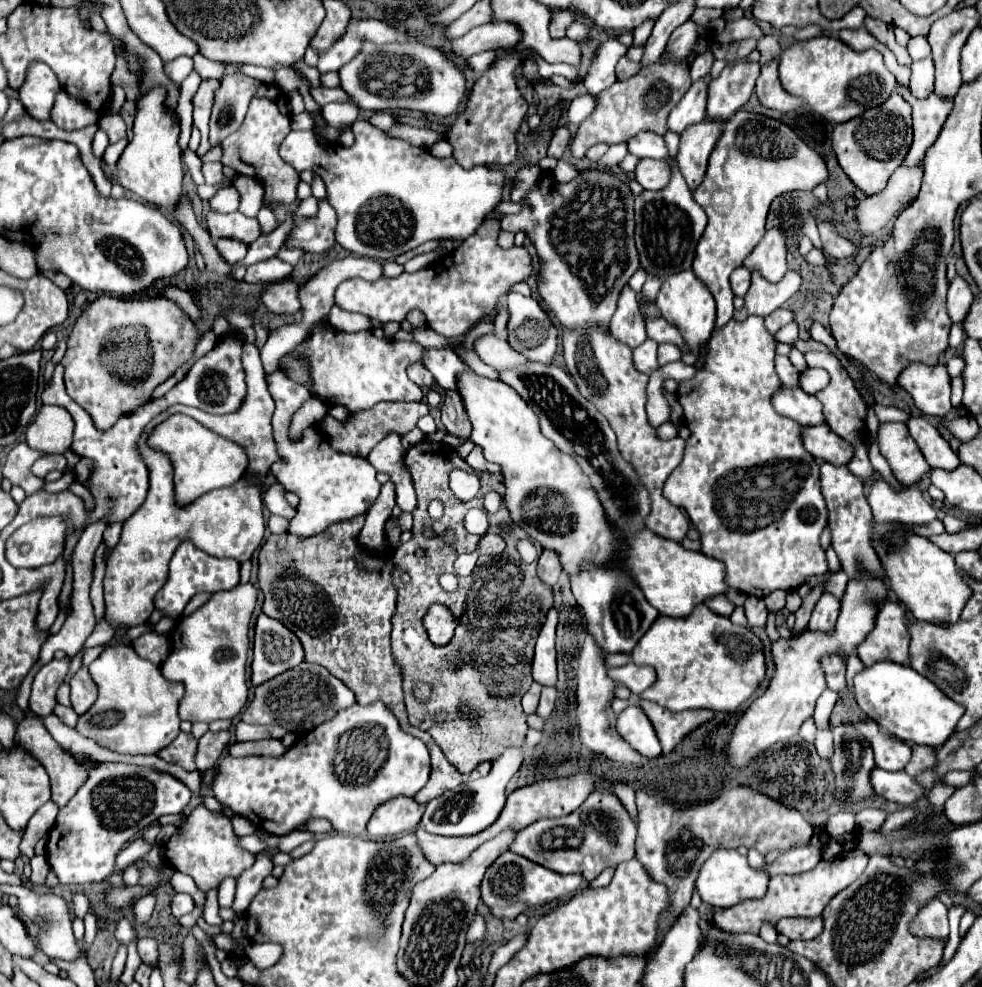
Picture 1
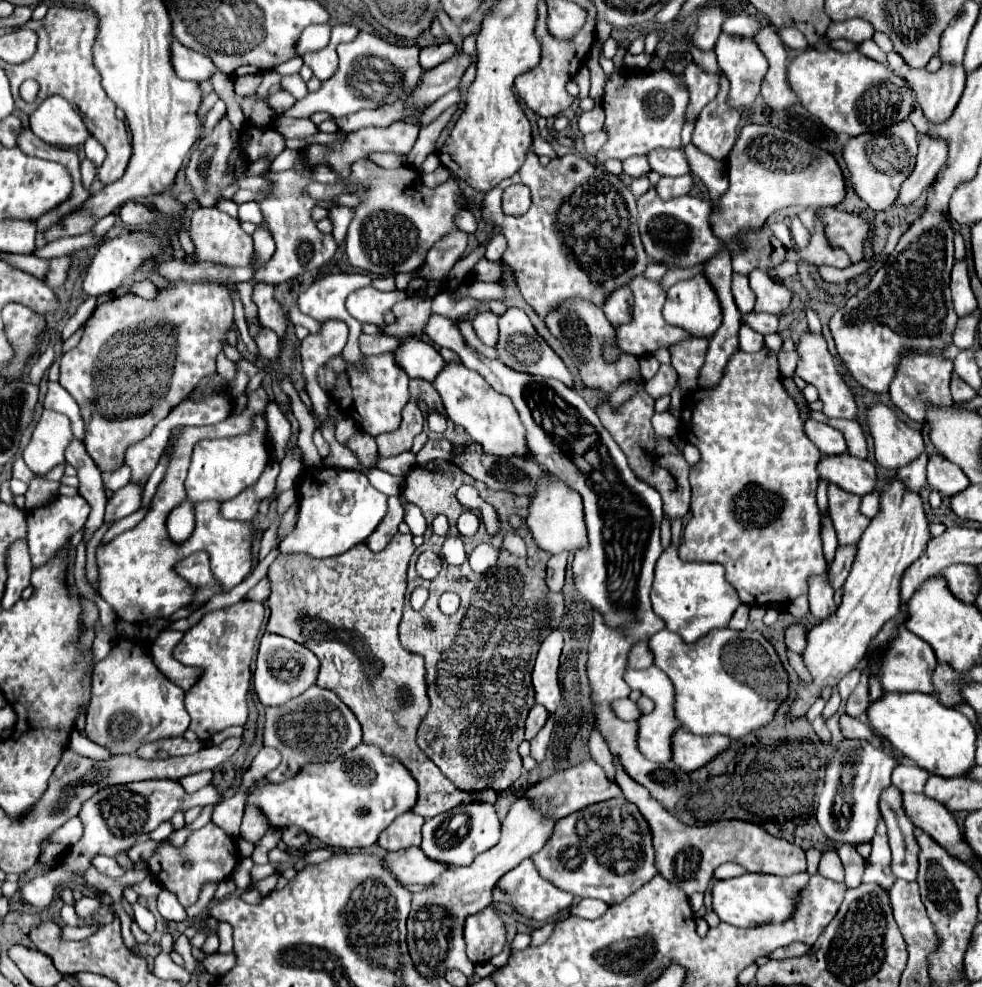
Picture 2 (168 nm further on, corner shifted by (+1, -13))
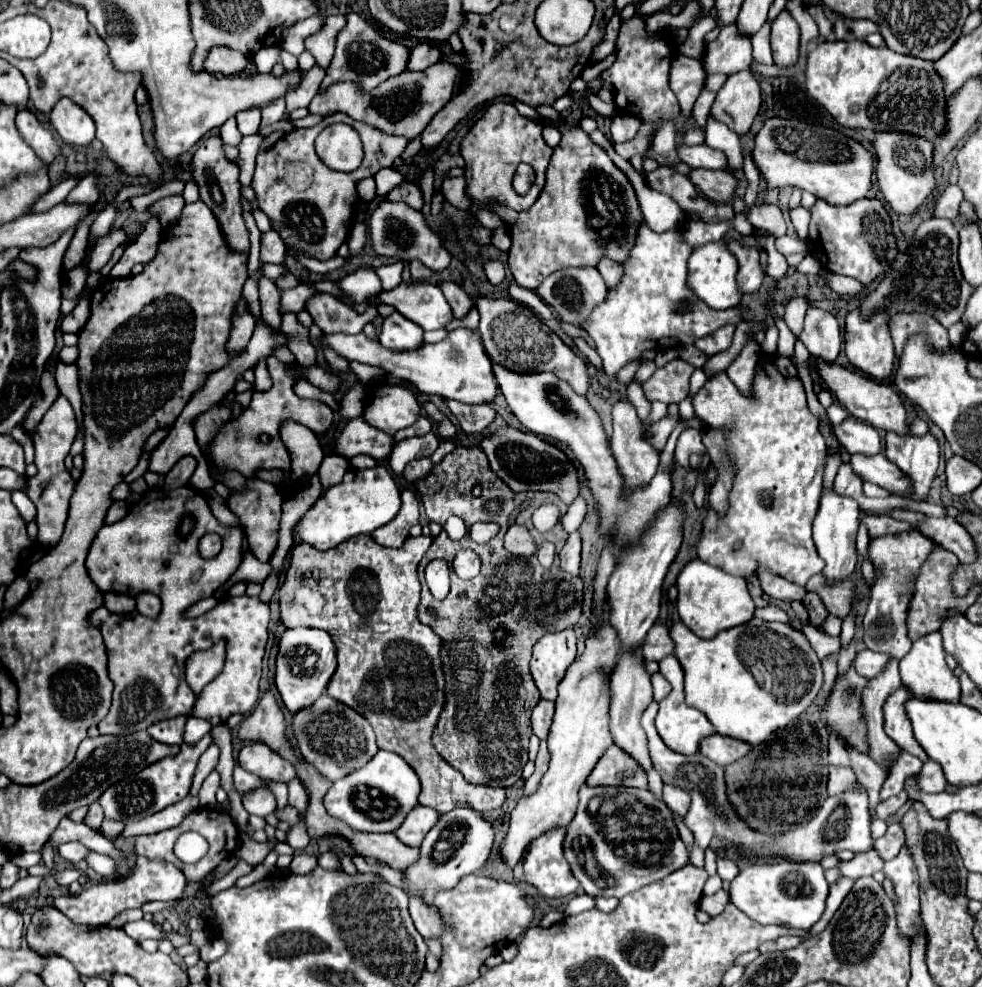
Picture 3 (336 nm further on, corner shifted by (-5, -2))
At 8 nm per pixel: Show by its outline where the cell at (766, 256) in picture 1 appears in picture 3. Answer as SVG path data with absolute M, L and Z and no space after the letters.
M658 166L654 172L648 172L646 182L654 190L672 196L684 212L698 212L704 222L712 222L714 218L716 222L720 222L730 220L734 216L730 204L714 204L706 200L686 174L680 174L670 166Z

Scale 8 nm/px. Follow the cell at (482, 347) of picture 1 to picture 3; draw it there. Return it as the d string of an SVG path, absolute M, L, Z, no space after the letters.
M448 280L438 282L438 286L442 288L442 292L444 292L444 296L446 296L448 304L452 306L454 316L456 316L456 318L464 318L464 316L466 316L466 312L470 312L470 308L472 308L472 302L470 302L468 294L466 294L458 284L448 282Z

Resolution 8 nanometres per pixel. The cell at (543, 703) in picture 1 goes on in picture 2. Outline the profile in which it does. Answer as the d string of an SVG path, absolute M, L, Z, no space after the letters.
M554 713L548 715L548 721L546 721L544 729L540 729L540 733L530 741L530 745L532 745L532 757L534 757L538 763L542 763L542 759L544 759L544 755L546 755L546 749L548 749L548 745L550 745L552 729L554 729Z

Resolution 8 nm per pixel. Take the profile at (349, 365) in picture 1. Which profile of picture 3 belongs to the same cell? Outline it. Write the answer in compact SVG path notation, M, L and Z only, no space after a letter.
M384 384L374 392L372 402L366 404L362 412L366 422L386 434L396 434L402 428L408 428L422 416L422 410L412 394L402 384Z

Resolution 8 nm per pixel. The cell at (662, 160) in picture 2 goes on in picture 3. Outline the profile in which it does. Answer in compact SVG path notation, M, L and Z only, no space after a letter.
M706 144L700 146L678 146L678 156L692 168L708 168L708 170L728 170L726 154L712 150Z

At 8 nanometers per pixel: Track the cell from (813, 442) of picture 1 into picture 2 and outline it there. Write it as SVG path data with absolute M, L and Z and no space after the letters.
M842 453L842 455L822 455L818 461L818 473L824 481L836 483L848 493L864 495L874 489L876 469L870 461Z

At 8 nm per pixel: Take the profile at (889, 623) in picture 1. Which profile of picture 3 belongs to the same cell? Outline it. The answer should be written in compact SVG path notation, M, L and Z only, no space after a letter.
M940 632L928 634L918 638L912 644L912 650L906 654L906 658L902 658L900 662L900 676L902 676L902 684L912 692L918 694L920 698L934 698L934 700L942 700L942 702L958 702L960 700L960 686L958 686L958 678L956 674L946 666L944 660L944 646L942 646L942 636Z

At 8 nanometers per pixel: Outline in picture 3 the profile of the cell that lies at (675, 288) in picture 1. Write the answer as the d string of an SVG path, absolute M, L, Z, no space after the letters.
M724 242L704 244L704 246L698 246L688 260L688 286L710 308L726 310L730 306L736 306L742 298L742 294L738 294L736 272L738 272L738 262L734 260L734 254L730 254L730 250L726 248Z

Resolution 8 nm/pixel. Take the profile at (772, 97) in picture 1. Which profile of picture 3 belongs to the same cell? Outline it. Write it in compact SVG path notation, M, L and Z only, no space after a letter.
M782 10L772 22L770 44L776 66L792 66L798 62L800 48L800 28L788 10Z

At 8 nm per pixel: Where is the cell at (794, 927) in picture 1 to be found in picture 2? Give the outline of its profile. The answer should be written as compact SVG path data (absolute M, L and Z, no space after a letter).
M792 943L792 945L786 945L786 947L780 947L776 949L774 953L770 953L772 959L786 959L786 957L802 957L804 953L808 953L810 947L804 945L804 943Z

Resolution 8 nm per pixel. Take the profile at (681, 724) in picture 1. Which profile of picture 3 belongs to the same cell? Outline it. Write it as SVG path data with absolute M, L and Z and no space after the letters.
M714 734L702 740L702 746L700 746L700 754L704 754L706 758L714 760L720 766L728 766L730 762L744 758L748 752L750 752L750 744L722 736L722 734Z

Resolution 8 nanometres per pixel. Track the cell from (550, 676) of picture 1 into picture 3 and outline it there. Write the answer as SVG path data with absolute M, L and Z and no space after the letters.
M574 630L544 634L536 646L530 662L532 678L544 700L556 700L556 686L564 678L568 666L576 658Z

